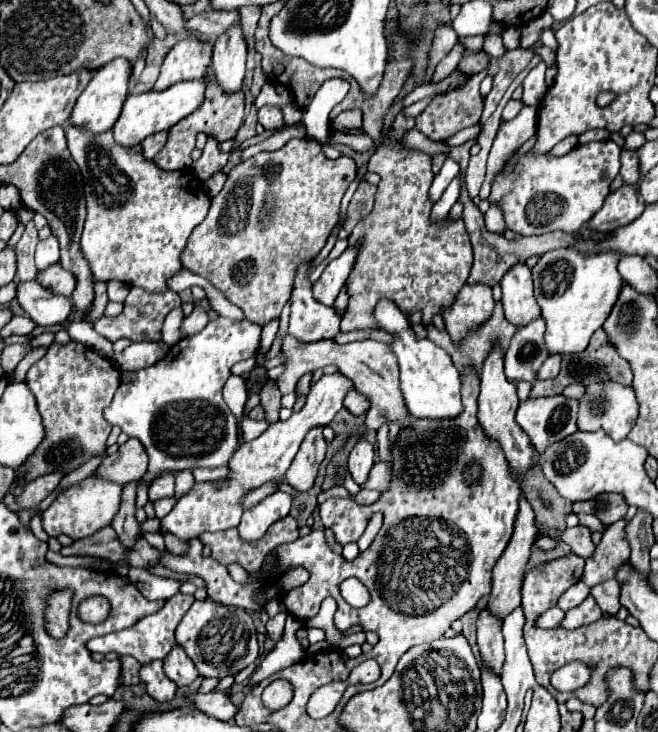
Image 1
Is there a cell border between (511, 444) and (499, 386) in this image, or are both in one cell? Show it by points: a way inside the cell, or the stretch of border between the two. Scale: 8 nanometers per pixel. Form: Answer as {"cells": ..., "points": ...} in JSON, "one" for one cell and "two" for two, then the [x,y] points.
{"cells":"one","points":[[509,443]]}

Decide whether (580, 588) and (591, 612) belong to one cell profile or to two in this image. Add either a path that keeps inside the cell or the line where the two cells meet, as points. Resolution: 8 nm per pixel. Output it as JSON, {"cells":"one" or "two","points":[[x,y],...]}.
{"cells":"two","points":[[566,613],[568,612],[568,610],[571,610],[572,608],[578,606],[578,604],[581,604],[590,595]]}

